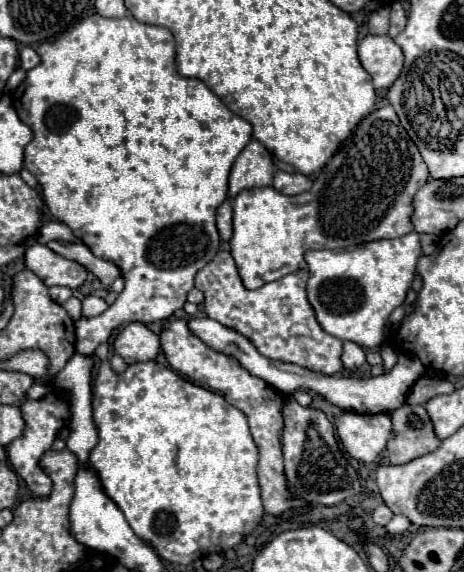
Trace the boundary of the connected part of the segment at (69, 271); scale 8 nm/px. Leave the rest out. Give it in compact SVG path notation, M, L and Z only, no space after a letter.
M35 243L25 251L25 265L47 285L65 285L69 289L79 289L87 279L87 269L71 259L65 259L51 251L49 247Z

